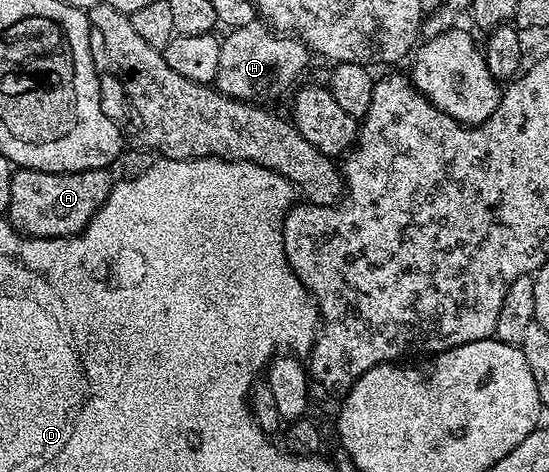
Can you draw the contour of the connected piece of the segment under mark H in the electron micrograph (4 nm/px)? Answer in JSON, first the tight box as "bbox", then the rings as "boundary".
{"bbox":[213,19,312,103],"boundary":[[[255,19],[239,29],[230,29],[227,34],[227,37],[221,38],[220,67],[216,71],[213,84],[225,97],[231,97],[237,101],[266,103],[269,97],[278,96],[305,71],[306,60],[312,57],[311,50],[306,48],[305,43],[299,37],[275,31],[261,19]]]}

